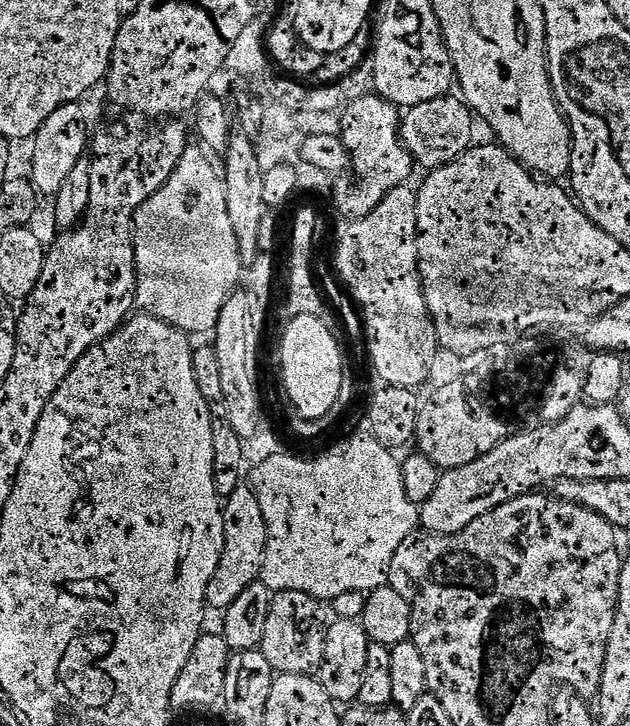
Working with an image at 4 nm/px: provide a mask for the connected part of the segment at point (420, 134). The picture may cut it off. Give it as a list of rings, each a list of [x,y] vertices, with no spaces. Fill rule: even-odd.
[[[452,94],[439,96],[407,109],[402,120],[402,139],[419,167],[421,164],[424,170],[441,168],[473,147],[472,120],[474,121],[474,113],[463,99]]]

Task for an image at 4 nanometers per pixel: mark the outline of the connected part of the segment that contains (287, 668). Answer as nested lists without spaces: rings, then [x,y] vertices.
[[[278,592],[271,597],[272,605],[266,618],[266,634],[262,634],[259,651],[272,667],[273,673],[285,676],[312,676],[319,673],[326,654],[326,634],[330,617],[324,613],[325,605],[305,592]]]

